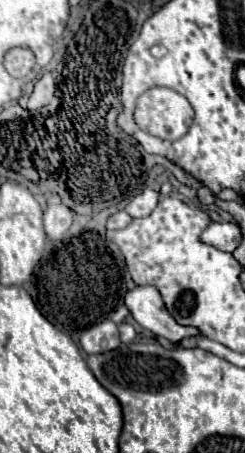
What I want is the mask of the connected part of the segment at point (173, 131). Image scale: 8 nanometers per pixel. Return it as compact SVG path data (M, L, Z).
M152 87L136 101L136 125L160 139L180 139L190 129L194 111L186 97L168 89Z

